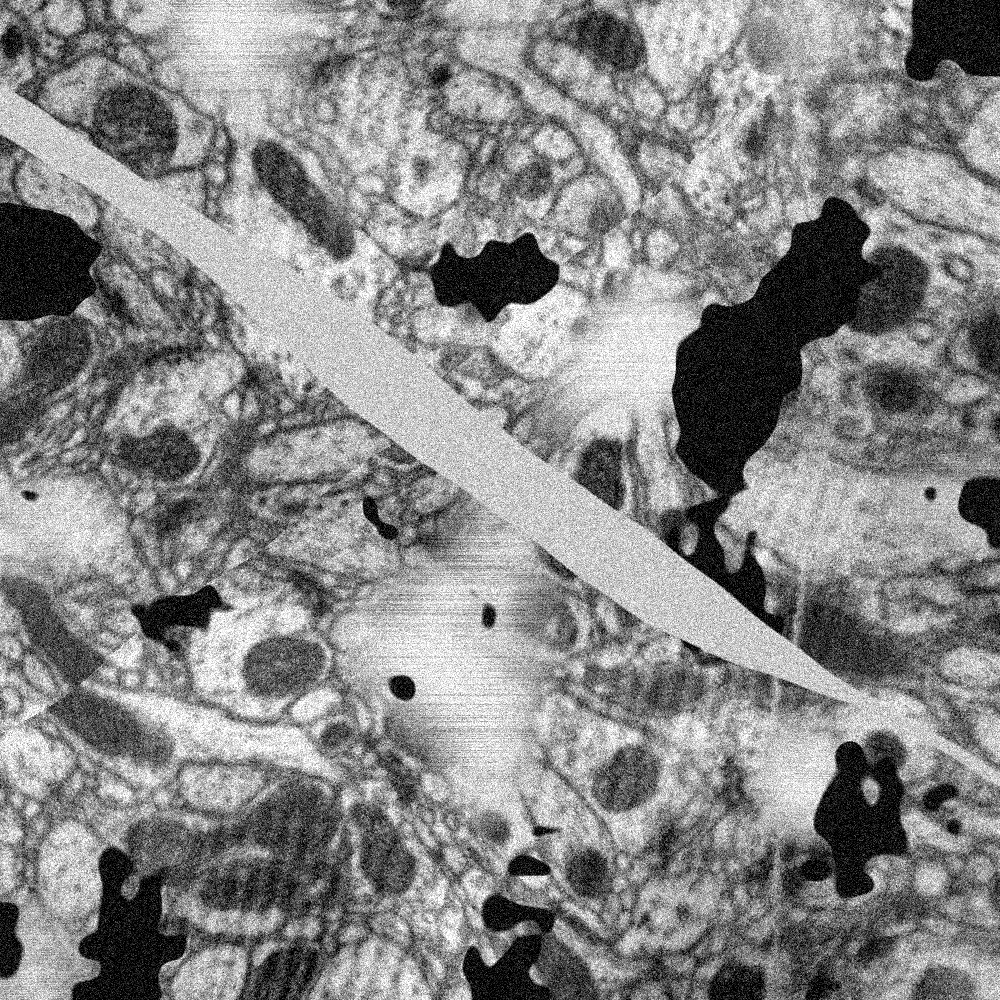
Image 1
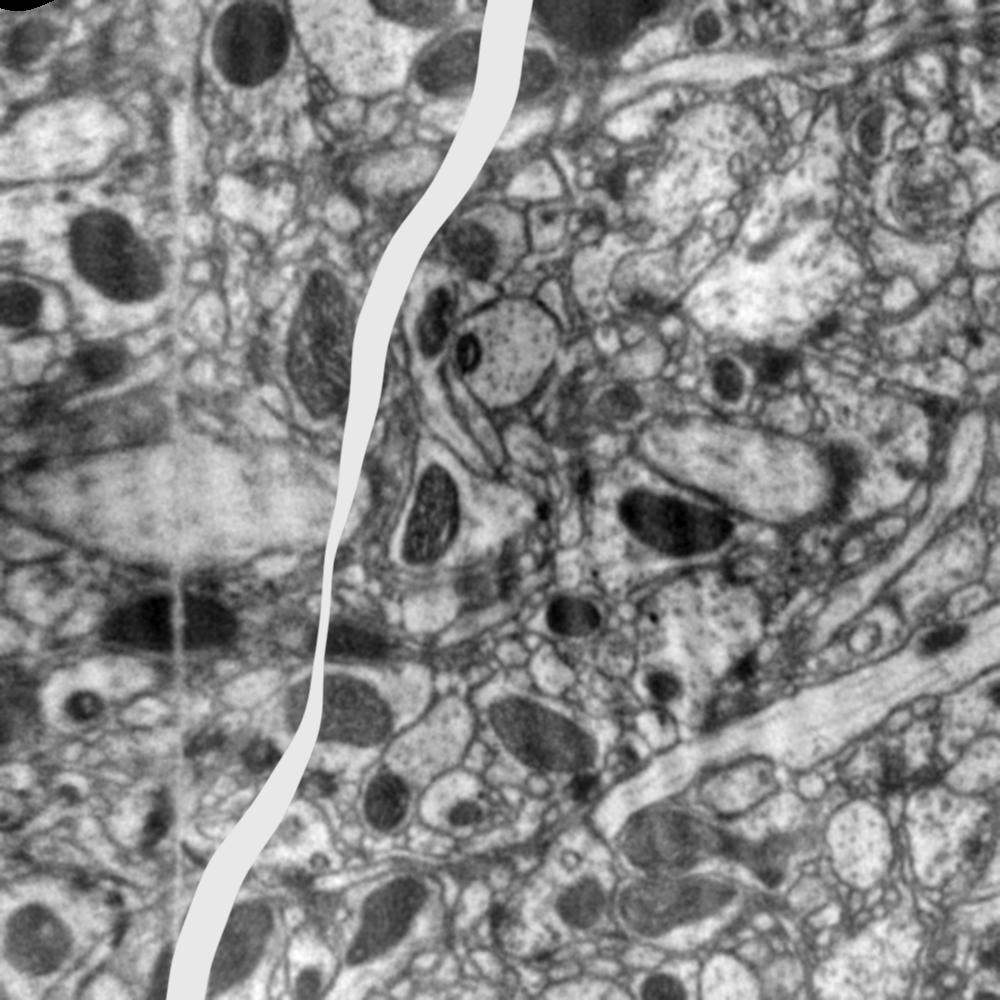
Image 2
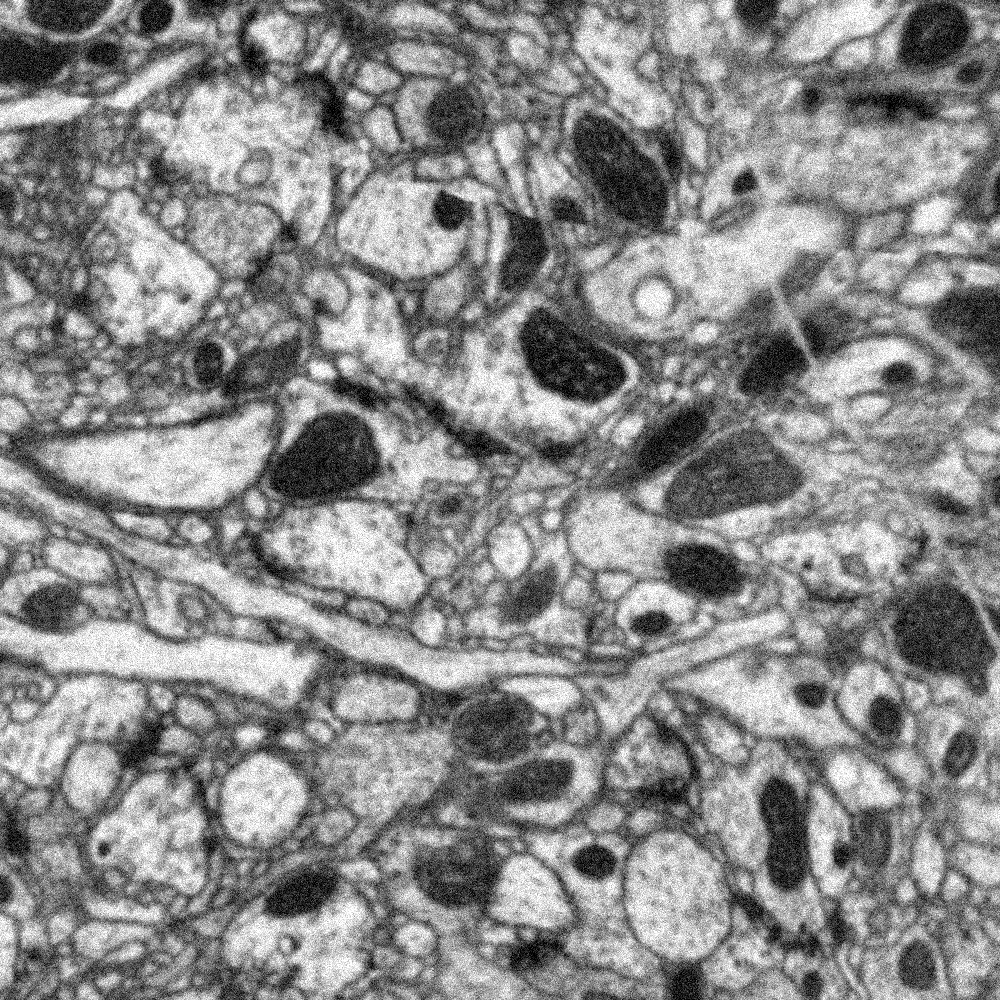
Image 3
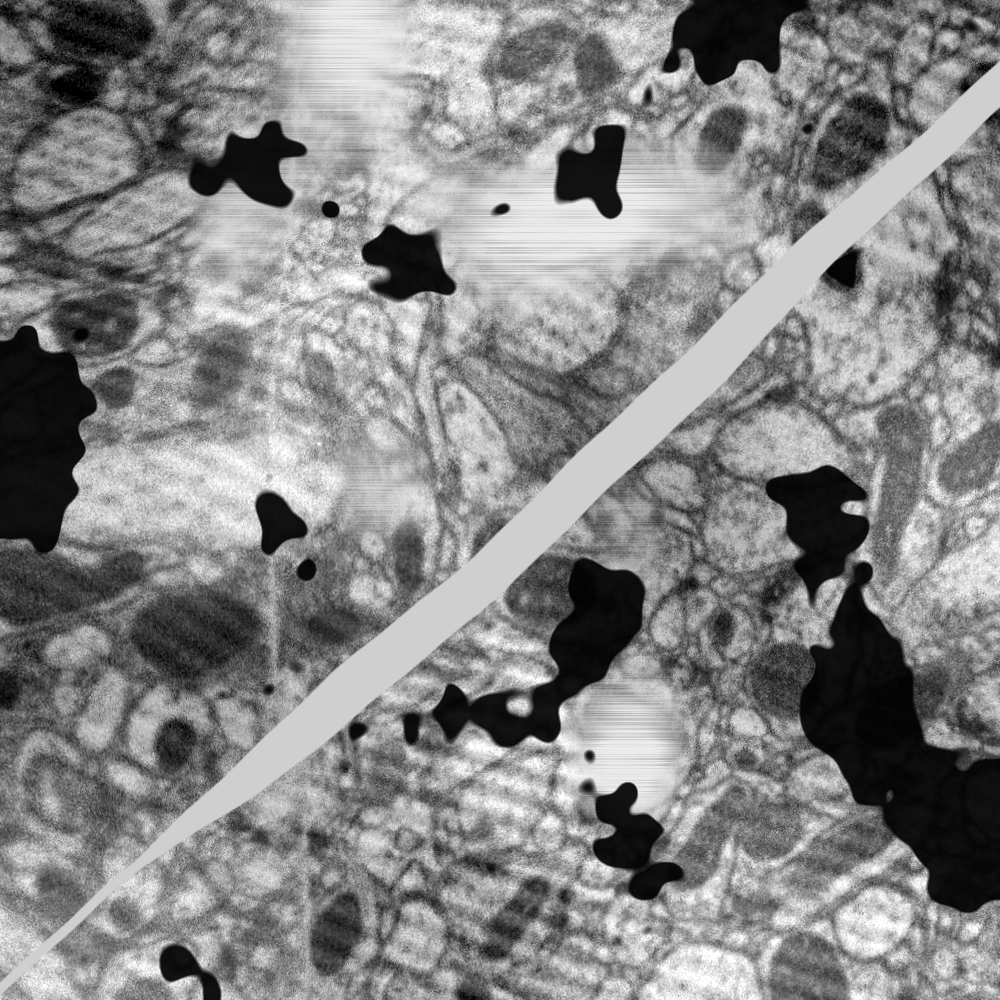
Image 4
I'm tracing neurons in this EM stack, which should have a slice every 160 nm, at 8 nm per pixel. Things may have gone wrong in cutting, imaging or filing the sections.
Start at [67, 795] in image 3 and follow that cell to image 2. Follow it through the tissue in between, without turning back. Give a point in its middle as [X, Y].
[984, 765]

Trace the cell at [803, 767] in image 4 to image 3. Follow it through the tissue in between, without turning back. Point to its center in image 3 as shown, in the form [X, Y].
[366, 698]

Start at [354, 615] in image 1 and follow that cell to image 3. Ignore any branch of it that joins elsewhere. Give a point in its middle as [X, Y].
[438, 560]

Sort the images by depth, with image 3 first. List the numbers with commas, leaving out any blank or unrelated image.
3, 2, 1, 4

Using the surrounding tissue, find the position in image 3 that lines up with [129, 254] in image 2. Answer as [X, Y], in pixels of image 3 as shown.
[736, 24]

